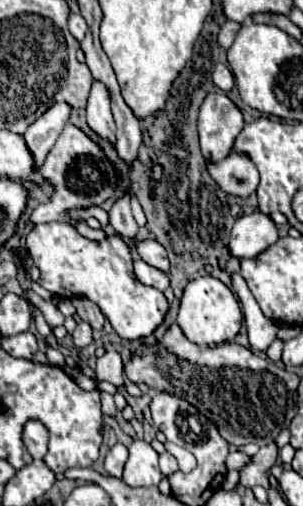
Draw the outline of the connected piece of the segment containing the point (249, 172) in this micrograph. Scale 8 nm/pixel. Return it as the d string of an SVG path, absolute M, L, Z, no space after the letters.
M232 152L228 158L216 164L208 162L208 170L224 192L242 198L254 194L260 182L254 162L246 154L238 154L238 152Z

